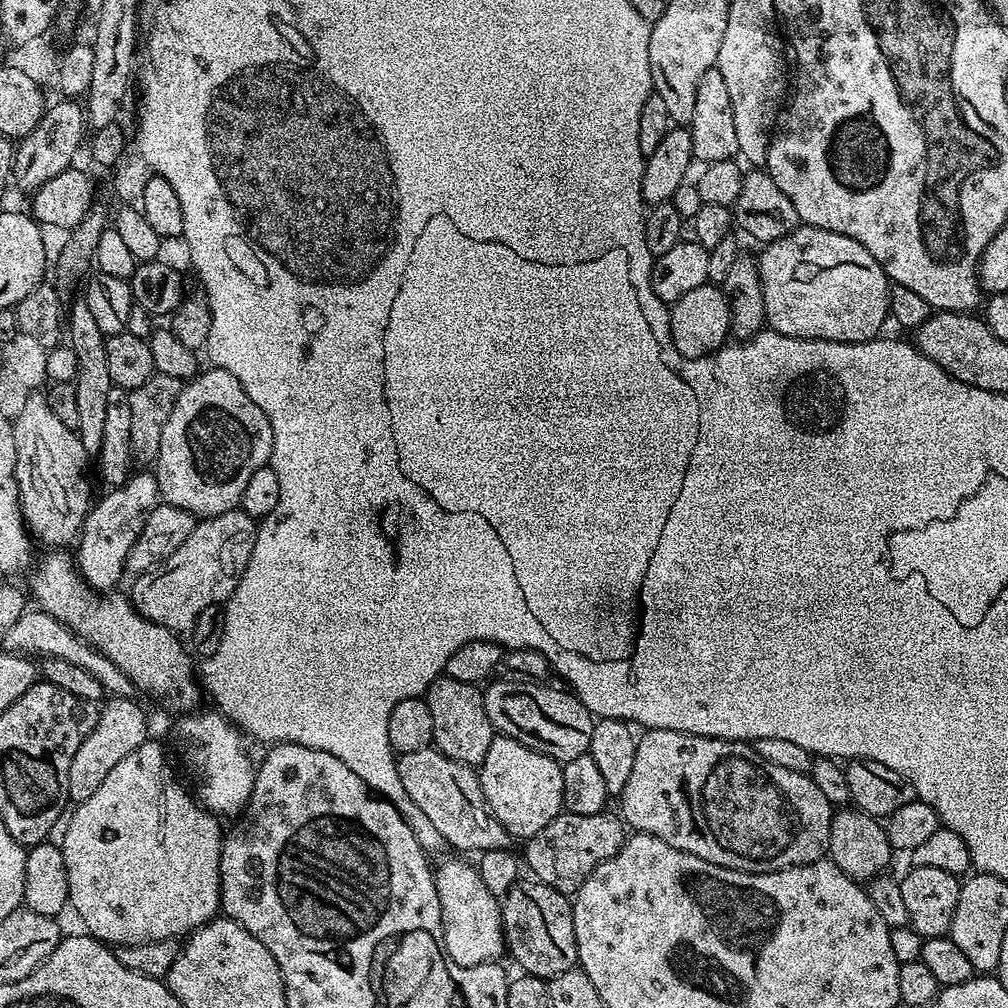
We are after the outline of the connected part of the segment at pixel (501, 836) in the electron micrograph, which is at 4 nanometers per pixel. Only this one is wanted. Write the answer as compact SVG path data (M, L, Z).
M433 746L399 753L394 771L398 778L402 778L402 787L406 789L406 794L410 794L414 806L418 806L418 810L430 818L449 849L457 848L460 854L479 854L509 847L508 832L502 822L494 818L482 794L480 777L475 767L459 764Z

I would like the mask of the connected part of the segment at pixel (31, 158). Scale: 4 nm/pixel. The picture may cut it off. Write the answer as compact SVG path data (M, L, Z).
M60 98L57 101L57 104L49 103L45 107L38 126L34 126L34 130L30 130L30 134L22 137L14 148L12 162L14 184L27 194L34 193L44 183L50 182L62 171L73 167L75 160L72 159L86 140L85 105L72 98Z

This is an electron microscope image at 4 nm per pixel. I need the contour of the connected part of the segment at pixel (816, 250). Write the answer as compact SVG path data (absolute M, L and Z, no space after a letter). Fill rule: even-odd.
M801 226L794 229L790 234L778 238L774 243L763 245L762 251L764 251L764 253L758 256L760 285L764 291L764 319L767 327L771 329L771 331L793 336L794 338L829 340L830 342L850 342L851 344L877 339L877 337L883 333L880 331L883 330L884 323L890 320L890 281L882 265L876 261L874 254L870 254L870 250L866 250L866 246L854 242L854 238L846 238L846 234L838 234L837 232L822 230L821 228Z

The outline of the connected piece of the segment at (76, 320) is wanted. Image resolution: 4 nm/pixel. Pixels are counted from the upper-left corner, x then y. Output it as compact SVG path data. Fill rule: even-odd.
M82 298L76 300L76 305L72 308L72 317L67 317L66 340L74 354L78 354L78 370L74 381L74 398L78 401L78 426L75 431L86 452L96 454L100 451L102 422L106 422L110 390L114 385L106 363L106 337L102 330L98 330L98 322L94 322L94 313Z

